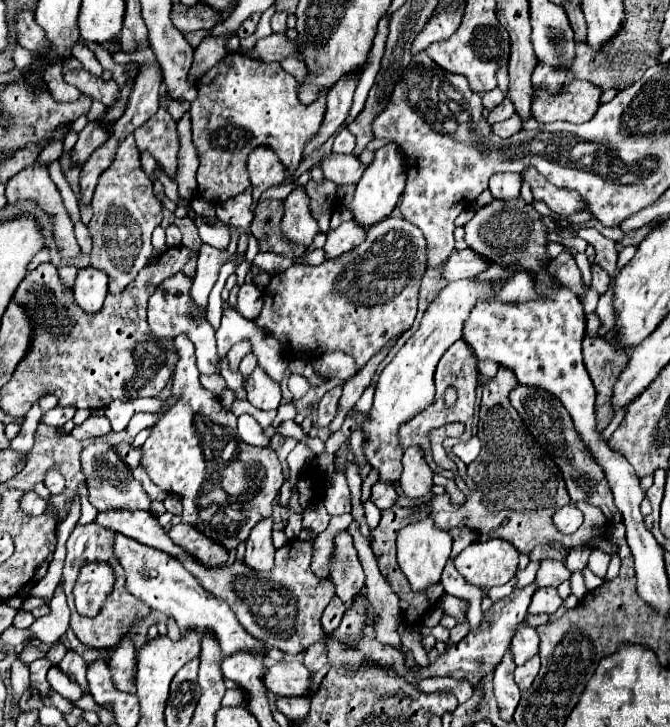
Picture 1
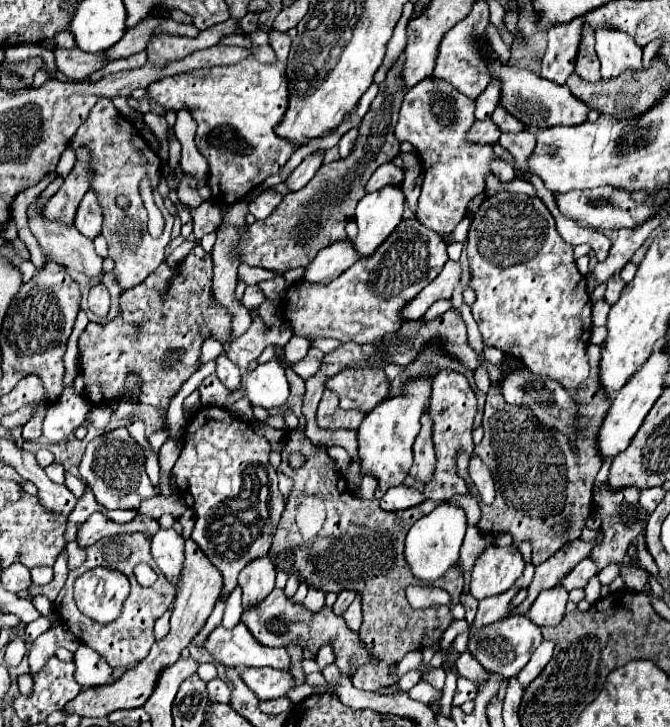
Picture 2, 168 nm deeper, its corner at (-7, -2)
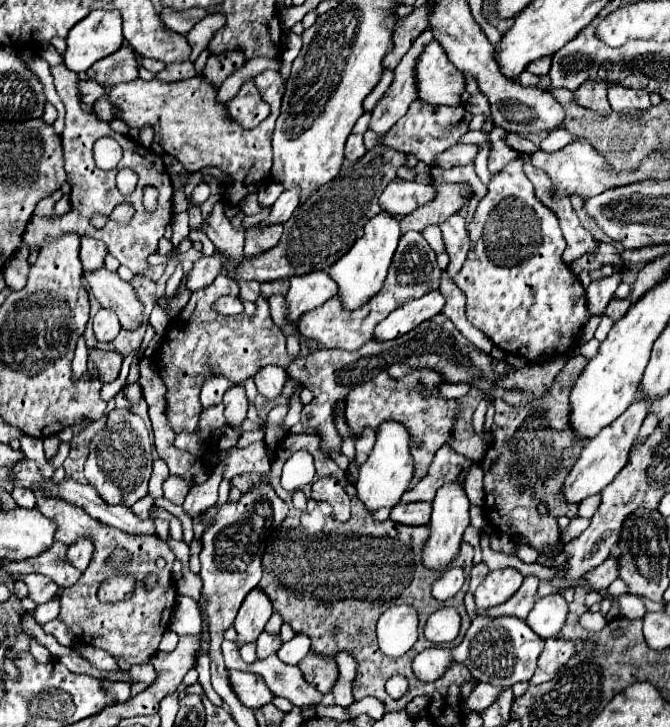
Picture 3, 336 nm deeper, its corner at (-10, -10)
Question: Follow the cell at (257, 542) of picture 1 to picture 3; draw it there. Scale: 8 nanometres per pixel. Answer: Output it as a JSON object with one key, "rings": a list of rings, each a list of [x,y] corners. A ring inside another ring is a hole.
{"rings":[[[259,586],[255,590],[251,590],[251,594],[247,594],[247,600],[243,600],[243,606],[239,608],[239,614],[233,624],[239,634],[237,646],[255,642],[257,636],[265,630],[265,624],[267,624],[271,612],[273,612],[273,606],[271,606],[271,600],[267,598],[267,594],[263,594],[259,590]]]}

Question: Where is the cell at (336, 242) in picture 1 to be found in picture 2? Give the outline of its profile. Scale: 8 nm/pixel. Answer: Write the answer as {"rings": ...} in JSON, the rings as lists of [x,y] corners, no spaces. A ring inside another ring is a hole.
{"rings":[[[350,240],[336,242],[336,246],[326,246],[306,268],[304,282],[310,284],[330,284],[344,270],[348,270],[356,262],[356,252],[352,250]]]}

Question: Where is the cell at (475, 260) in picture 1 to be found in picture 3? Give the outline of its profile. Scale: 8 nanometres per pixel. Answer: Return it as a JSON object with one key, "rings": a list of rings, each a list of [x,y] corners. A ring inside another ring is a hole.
{"rings":[[[433,290],[431,294],[425,294],[423,298],[407,302],[403,308],[391,312],[377,328],[375,328],[375,340],[393,340],[399,338],[413,328],[417,328],[421,322],[437,316],[445,306],[445,296],[441,290]]]}

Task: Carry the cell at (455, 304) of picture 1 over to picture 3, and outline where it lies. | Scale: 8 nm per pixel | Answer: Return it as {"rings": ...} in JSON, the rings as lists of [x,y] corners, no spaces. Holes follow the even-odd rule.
{"rings":[[[385,420],[375,436],[375,446],[369,454],[369,458],[359,466],[359,478],[355,482],[357,496],[367,508],[393,508],[403,492],[409,488],[409,482],[413,478],[413,458],[411,458],[411,446],[409,446],[409,434],[407,428],[401,422]]]}

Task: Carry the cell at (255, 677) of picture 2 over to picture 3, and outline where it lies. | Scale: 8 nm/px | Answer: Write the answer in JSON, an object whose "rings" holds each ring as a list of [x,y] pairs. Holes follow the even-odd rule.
{"rings":[[[229,670],[229,680],[231,680],[231,686],[233,686],[235,694],[239,696],[239,700],[245,706],[261,708],[265,704],[271,704],[273,698],[275,698],[271,694],[271,690],[267,690],[267,684],[263,682],[263,678],[259,678],[257,674]]]}

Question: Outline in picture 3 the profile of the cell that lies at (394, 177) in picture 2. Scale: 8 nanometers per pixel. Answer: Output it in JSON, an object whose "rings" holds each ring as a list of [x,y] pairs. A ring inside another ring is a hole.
{"rings":[[[395,178],[383,190],[383,194],[379,198],[379,206],[383,206],[385,212],[405,216],[405,214],[411,214],[421,204],[433,200],[433,196],[435,196],[433,186],[425,186],[425,184],[417,184],[417,182],[411,182],[411,180]]]}

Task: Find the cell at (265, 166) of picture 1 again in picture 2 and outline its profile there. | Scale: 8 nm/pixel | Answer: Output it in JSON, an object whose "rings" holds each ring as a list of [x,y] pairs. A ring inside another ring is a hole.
{"rings":[[[266,190],[252,204],[248,204],[248,212],[256,220],[264,220],[264,218],[268,218],[278,208],[280,202],[282,202],[282,194],[274,194],[272,190]]]}

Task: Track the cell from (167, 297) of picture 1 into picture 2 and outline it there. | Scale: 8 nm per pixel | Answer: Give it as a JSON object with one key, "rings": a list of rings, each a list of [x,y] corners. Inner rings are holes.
{"rings":[[[224,354],[218,356],[218,368],[216,368],[216,374],[220,378],[220,382],[228,388],[228,390],[238,390],[240,388],[240,382],[242,382],[242,374],[238,370],[238,366],[234,366]]]}

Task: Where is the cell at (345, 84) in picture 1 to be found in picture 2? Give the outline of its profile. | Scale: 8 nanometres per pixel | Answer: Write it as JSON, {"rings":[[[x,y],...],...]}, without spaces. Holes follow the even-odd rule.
{"rings":[[[314,152],[314,154],[310,154],[308,158],[304,158],[302,160],[302,164],[286,178],[286,188],[288,188],[288,192],[296,192],[296,190],[300,190],[308,180],[312,180],[312,176],[316,174],[316,170],[320,168],[320,164],[322,164],[322,158],[324,158],[324,154],[322,152]]]}

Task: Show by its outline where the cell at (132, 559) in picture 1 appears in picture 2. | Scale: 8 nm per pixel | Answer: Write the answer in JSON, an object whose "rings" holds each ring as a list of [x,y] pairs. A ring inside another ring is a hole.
{"rings":[[[238,624],[236,628],[228,630],[218,626],[206,642],[206,650],[214,656],[216,662],[234,666],[256,666],[256,668],[276,668],[276,670],[288,670],[290,668],[290,656],[284,648],[268,648],[258,644],[250,630],[244,624]]]}

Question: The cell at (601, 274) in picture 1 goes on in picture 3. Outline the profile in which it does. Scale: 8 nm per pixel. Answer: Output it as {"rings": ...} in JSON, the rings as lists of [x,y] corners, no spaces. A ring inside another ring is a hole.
{"rings":[[[611,298],[611,302],[609,302],[609,306],[607,306],[605,314],[607,314],[609,318],[613,318],[613,320],[619,320],[619,318],[629,310],[629,306],[631,306],[631,302],[629,302],[629,300]]]}

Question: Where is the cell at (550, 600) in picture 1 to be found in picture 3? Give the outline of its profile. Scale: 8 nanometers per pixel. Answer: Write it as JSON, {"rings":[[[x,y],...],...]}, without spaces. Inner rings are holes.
{"rings":[[[549,594],[535,602],[535,608],[527,616],[527,624],[541,638],[553,638],[561,632],[567,620],[567,600],[561,594]]]}

